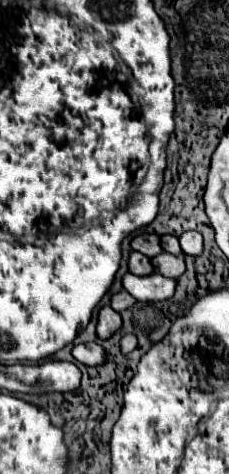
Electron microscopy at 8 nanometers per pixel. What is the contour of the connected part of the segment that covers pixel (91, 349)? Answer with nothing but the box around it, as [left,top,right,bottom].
[72,342,104,366]

